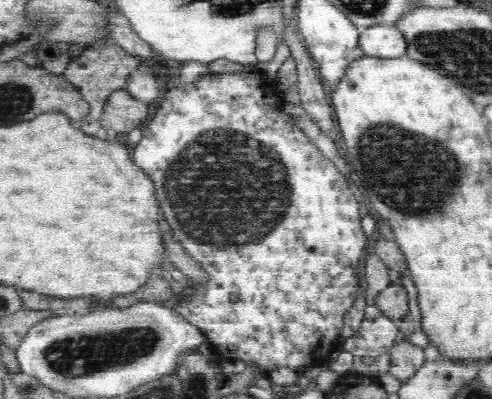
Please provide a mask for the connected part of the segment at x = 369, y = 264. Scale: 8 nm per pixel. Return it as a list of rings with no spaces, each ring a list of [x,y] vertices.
[[[371,250],[364,255],[362,263],[362,275],[366,280],[367,289],[364,292],[366,305],[374,305],[375,298],[389,284],[388,279],[389,267],[385,262]]]

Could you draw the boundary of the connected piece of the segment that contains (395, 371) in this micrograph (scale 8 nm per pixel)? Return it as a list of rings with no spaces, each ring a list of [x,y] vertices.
[[[405,339],[394,343],[388,353],[390,356],[389,373],[402,383],[410,380],[416,374],[416,370],[429,358],[429,352]]]

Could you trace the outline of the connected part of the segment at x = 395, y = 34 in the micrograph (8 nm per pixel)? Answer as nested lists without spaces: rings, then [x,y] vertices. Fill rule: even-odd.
[[[379,24],[367,28],[359,38],[364,55],[384,59],[404,57],[409,45],[402,31],[390,24]]]

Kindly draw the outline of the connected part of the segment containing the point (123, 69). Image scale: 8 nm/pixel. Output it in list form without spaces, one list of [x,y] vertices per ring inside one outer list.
[[[95,43],[95,46],[86,48],[80,56],[71,59],[62,75],[80,91],[89,104],[89,113],[81,120],[81,129],[87,135],[102,140],[107,138],[107,129],[103,128],[100,122],[105,102],[112,91],[124,88],[128,75],[138,68],[148,68],[148,66],[112,43]]]

